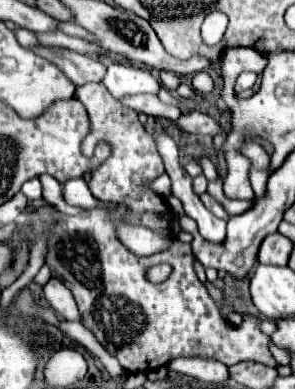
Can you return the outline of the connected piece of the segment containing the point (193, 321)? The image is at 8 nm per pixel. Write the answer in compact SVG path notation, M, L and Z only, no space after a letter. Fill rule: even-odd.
M101 208L89 210L87 218L71 218L71 220L59 220L59 224L49 234L49 248L47 248L47 262L53 270L53 276L61 278L63 284L73 292L75 302L81 312L83 326L87 326L95 338L119 360L119 364L127 372L151 372L165 364L169 364L175 358L211 358L225 366L233 366L243 360L259 362L271 368L277 368L279 364L269 352L269 336L261 332L259 316L245 314L239 328L233 328L227 324L213 298L209 296L205 284L197 278L193 270L193 254L191 246L183 242L173 242L173 246L167 252L153 254L149 258L135 256L129 252L117 238L113 222L115 216L109 216ZM167 262L173 266L171 276L161 284L151 284L145 278L145 270L153 264Z

